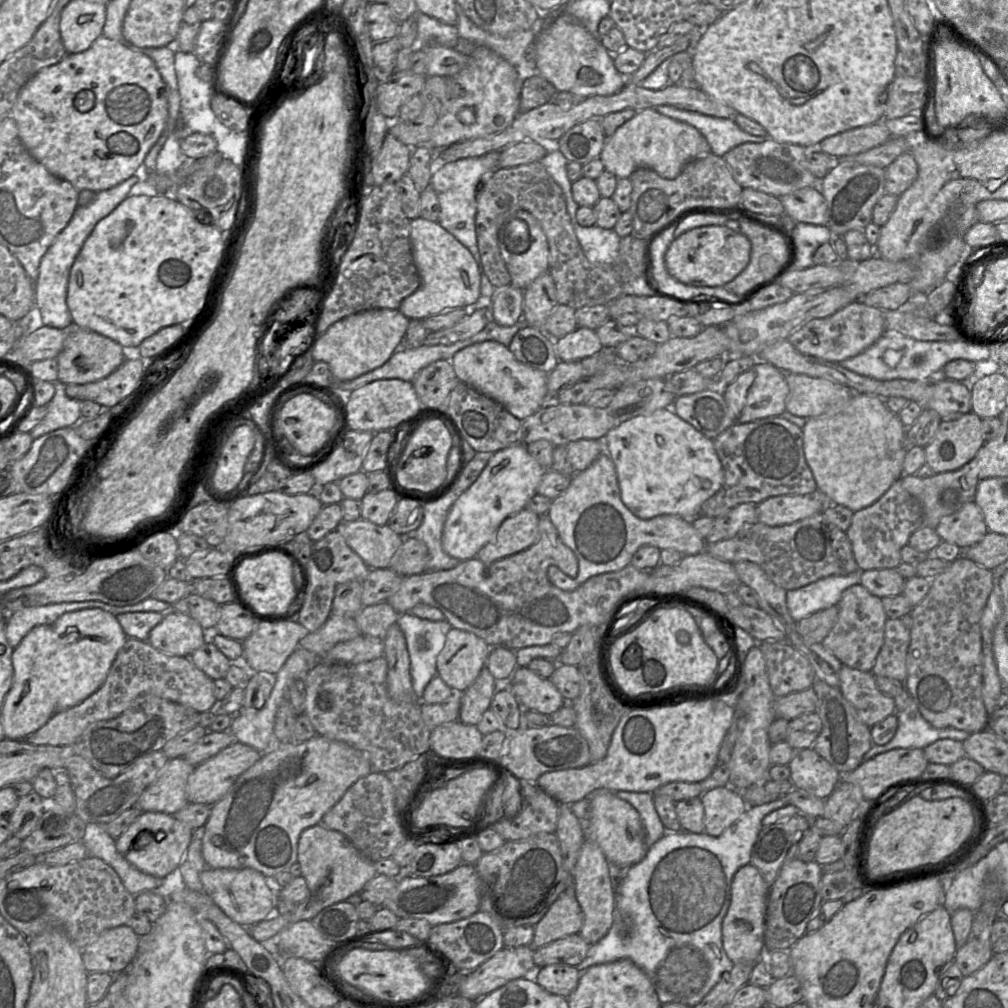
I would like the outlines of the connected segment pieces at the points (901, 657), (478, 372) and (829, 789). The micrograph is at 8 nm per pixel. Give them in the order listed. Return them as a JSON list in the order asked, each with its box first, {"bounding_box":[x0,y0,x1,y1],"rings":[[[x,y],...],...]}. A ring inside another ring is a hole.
[{"bounding_box":[872,619,910,683],"rings":[[[887,619],[884,643],[876,657],[872,674],[905,683],[907,678],[906,656],[910,645],[910,630],[899,619]]]},{"bounding_box":[450,340,547,420],"rings":[[[489,340],[467,346],[450,360],[460,382],[500,403],[508,412],[524,420],[547,403],[547,376],[516,359],[507,346]]]},{"bounding_box":[788,747,842,799],"rings":[[[812,747],[796,750],[788,766],[794,789],[805,790],[820,799],[828,798],[842,780],[842,774]]]}]

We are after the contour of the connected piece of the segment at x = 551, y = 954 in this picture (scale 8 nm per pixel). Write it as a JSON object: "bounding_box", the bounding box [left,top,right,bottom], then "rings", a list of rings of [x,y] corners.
{"bounding_box":[534,934,590,968],"rings":[[[573,934],[534,950],[536,968],[548,965],[576,967],[586,957],[590,945],[579,935]]]}

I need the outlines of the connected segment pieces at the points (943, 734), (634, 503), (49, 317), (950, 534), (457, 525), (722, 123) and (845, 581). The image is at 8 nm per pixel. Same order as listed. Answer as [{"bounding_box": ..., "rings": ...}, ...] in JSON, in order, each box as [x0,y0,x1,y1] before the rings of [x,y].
[{"bounding_box":[863,698,971,762],"rings":[[[909,698],[909,705],[897,715],[897,731],[887,744],[872,747],[863,756],[863,762],[874,756],[896,748],[919,748],[924,749],[940,739],[953,739],[965,741],[971,734],[955,728],[935,728],[921,715],[916,702]]]},{"bounding_box":[603,408,724,520],"rings":[[[672,408],[657,409],[651,414],[636,416],[612,428],[604,437],[603,452],[607,452],[615,465],[623,503],[634,515],[644,520],[659,515],[675,515],[692,520],[700,515],[702,504],[724,482],[724,469],[713,440],[681,419]]]},{"bounding_box":[35,175,138,329],"rings":[[[132,175],[120,184],[95,192],[94,199],[85,206],[77,207],[66,227],[55,237],[41,259],[38,278],[35,282],[35,306],[39,312],[39,321],[49,327],[63,329],[72,324],[72,316],[67,307],[67,285],[70,269],[83,243],[96,223],[114,210],[127,196],[130,188],[138,181]]]},{"bounding_box":[935,501,988,550],"rings":[[[974,501],[943,517],[935,530],[942,541],[957,545],[962,550],[977,544],[988,533],[984,517]]]},{"bounding_box":[442,443,546,561],"rings":[[[520,443],[493,453],[477,480],[456,499],[449,511],[442,533],[444,551],[460,561],[476,557],[480,549],[493,539],[498,528],[508,517],[526,509],[527,503],[537,494],[546,470],[528,453],[526,446]]]},{"bounding_box":[652,105,769,156],"rings":[[[670,105],[652,107],[660,114],[687,123],[708,141],[711,152],[724,156],[728,151],[746,142],[762,143],[769,137],[755,136],[743,131],[733,119],[708,116]]]},{"bounding_box":[786,570,860,622],"rings":[[[860,570],[844,576],[828,576],[786,592],[786,605],[794,621],[799,622],[818,611],[837,605],[843,592],[860,584]]]}]

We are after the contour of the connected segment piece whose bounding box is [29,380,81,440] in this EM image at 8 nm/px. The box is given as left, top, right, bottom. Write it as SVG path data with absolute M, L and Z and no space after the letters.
M54 382L55 394L47 404L45 417L29 433L33 440L64 427L74 427L81 421L81 401L66 394L66 384Z

